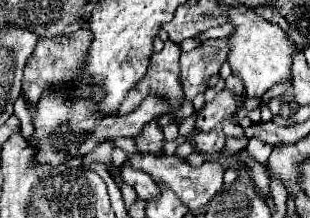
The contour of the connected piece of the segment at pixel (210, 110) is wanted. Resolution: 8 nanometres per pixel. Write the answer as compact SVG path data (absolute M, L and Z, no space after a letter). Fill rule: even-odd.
M219 91L217 97L207 103L201 111L199 111L199 119L197 119L197 125L195 129L199 131L209 131L213 129L217 123L225 121L225 119L231 119L233 115L237 113L237 97L233 91Z

